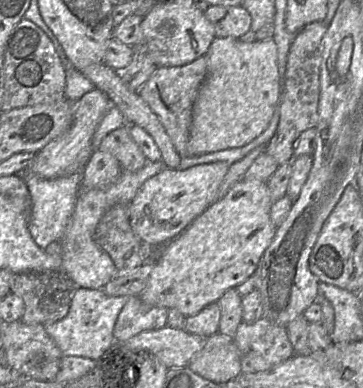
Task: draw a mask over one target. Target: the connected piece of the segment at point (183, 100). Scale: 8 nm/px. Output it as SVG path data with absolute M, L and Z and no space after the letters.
M204 56L182 66L158 67L136 91L157 115L182 158L191 157L187 153L187 143L192 123L192 109L206 73L207 61Z

